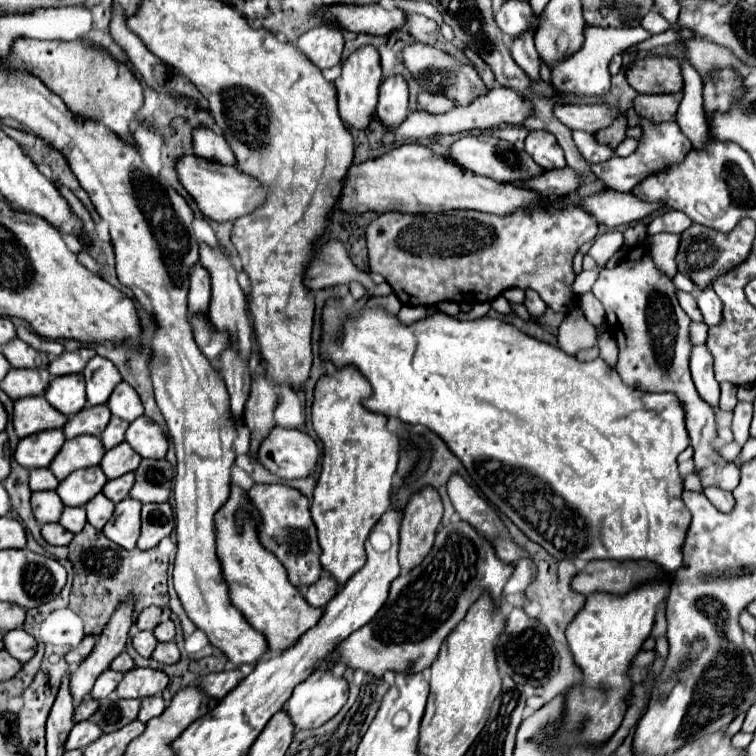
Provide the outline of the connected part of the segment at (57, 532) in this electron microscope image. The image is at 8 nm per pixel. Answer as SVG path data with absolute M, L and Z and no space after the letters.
M53 522L53 524L43 524L41 526L41 536L53 544L53 546L67 546L71 542L71 532L67 532L61 524Z

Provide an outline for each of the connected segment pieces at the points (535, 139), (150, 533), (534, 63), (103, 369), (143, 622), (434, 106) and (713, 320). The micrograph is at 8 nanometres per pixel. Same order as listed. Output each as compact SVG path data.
M531 130L525 138L525 152L531 154L531 158L545 170L565 166L563 148L557 144L557 138L547 130Z
M143 504L141 510L141 536L137 540L139 550L149 550L159 544L161 538L169 536L175 528L175 518L171 506L163 504Z
M525 32L519 38L513 38L511 56L533 80L539 80L539 64L541 64L541 60L539 60L539 54L537 54L537 50L533 46L533 34L535 32Z
M95 356L87 362L83 376L87 382L87 404L91 404L91 406L105 404L107 398L111 396L115 384L121 382L121 376L119 376L119 370L115 368L115 364L101 356Z
M149 606L145 608L139 616L137 616L137 628L139 630L153 630L155 624L159 624L159 616L161 616L161 608L157 606Z
M419 92L417 108L425 110L427 114L445 114L445 112L449 112L453 108L453 104L451 104L451 100L445 100L445 96Z
M707 286L707 288L699 290L699 292L695 294L695 298L697 298L697 304L699 304L701 312L703 312L705 324L707 324L707 326L719 324L719 320L721 320L721 300L719 300L719 296L715 294L715 290L713 290L711 286Z

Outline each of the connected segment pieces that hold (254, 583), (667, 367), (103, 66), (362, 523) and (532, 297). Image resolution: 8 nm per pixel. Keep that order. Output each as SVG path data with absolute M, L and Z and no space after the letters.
M233 488L231 498L217 514L217 556L223 566L223 576L229 584L233 604L243 612L245 620L265 636L271 652L285 652L299 642L299 638L313 628L321 616L323 608L311 608L295 586L289 584L283 564L275 560L257 540L257 522L247 520L243 528L235 526L235 512L239 508L253 510L245 490Z
M639 244L631 248L613 270L603 268L593 286L593 294L601 300L609 332L619 344L619 360L615 364L615 370L619 372L621 380L629 388L677 394L685 404L687 432L695 450L695 464L701 470L699 478L703 488L715 486L733 492L739 484L739 468L719 458L719 454L711 448L711 440L717 436L715 410L695 392L695 384L689 374L691 318L681 310L677 302L677 286L665 272L657 268L651 258L649 246Z
M17 38L13 42L13 52L5 58L5 62L15 70L29 70L33 76L41 78L45 86L59 94L75 114L85 114L87 118L101 120L117 136L131 142L129 124L135 120L135 114L143 104L143 90L131 70L125 64L115 62L105 50L91 46L85 48L81 40L43 42Z
M343 366L343 368L337 368L331 376L325 374L319 378L315 386L313 406L311 406L313 430L325 446L321 474L313 492L311 516L319 534L321 568L335 578L337 586L343 586L355 572L363 568L367 560L363 544L373 528L373 522L377 522L391 504L389 494L391 494L393 474L397 470L397 460L399 460L399 438L387 428L387 420L389 420L387 416L369 412L361 404L367 396L371 396L371 384L367 384L367 378L361 372L357 372L357 368Z
M535 290L525 292L525 302L523 304L525 304L529 316L533 316L533 318L541 318L545 314L545 310L547 310L545 302L539 298L539 294Z

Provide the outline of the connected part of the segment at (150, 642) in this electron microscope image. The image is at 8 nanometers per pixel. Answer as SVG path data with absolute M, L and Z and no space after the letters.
M133 632L131 642L133 642L133 648L135 648L141 656L149 658L151 652L155 650L155 642L157 642L157 640L155 640L153 632Z

